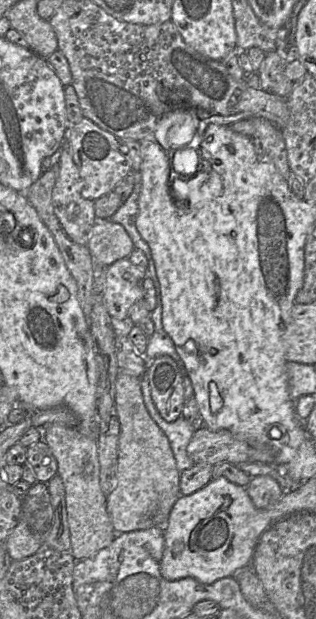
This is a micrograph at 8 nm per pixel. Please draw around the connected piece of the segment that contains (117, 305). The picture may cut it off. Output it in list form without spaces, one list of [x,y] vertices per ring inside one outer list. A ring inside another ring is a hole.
[[[122,258],[107,267],[104,303],[112,319],[124,320],[131,306],[144,298],[147,269]]]

